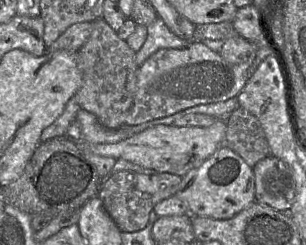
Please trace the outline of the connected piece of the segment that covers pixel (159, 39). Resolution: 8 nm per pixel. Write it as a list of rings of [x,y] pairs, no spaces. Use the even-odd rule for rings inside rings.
[[[157,17],[147,26],[147,36],[142,47],[135,54],[138,66],[142,65],[153,53],[162,48],[182,48],[192,41],[186,41],[174,34],[164,21]]]

